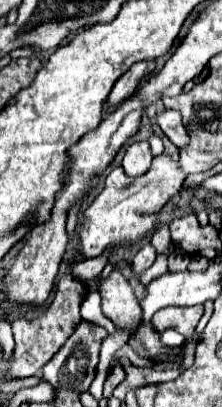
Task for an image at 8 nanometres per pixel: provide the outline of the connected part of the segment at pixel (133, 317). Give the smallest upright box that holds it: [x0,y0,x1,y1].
[87,268,143,334]

